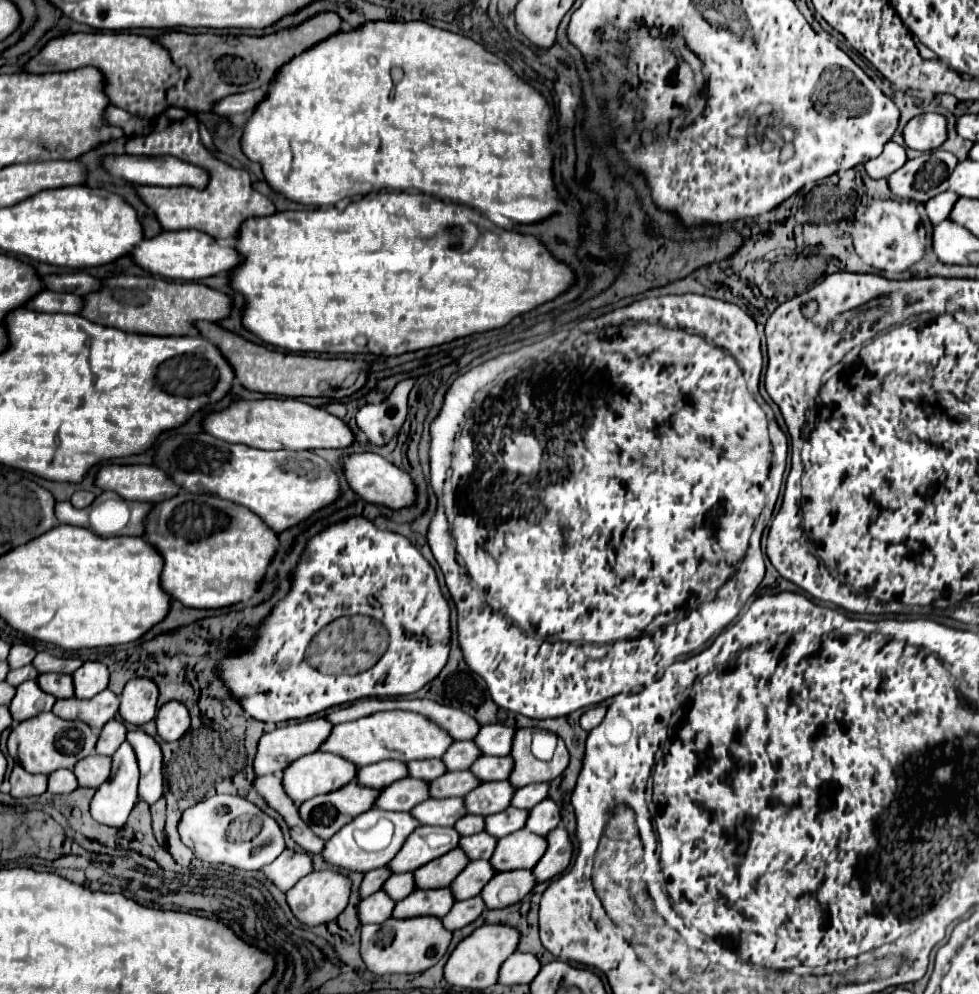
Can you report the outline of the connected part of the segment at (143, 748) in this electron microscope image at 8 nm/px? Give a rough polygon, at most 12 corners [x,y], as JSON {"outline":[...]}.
{"outline":[[140,729],[128,731],[140,767],[138,799],[162,797],[162,751]]}

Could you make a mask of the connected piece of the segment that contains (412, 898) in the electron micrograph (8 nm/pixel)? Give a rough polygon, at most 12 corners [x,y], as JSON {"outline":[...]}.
{"outline":[[450,889],[414,891],[396,903],[392,917],[442,917],[454,897]]}

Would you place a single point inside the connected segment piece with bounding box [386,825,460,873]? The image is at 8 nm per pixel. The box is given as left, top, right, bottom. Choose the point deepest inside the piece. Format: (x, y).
(416, 852)

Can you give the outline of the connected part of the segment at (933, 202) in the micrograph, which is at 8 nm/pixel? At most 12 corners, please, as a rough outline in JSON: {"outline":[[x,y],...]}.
{"outline":[[944,191],[924,203],[932,225],[948,219],[956,193]]}

